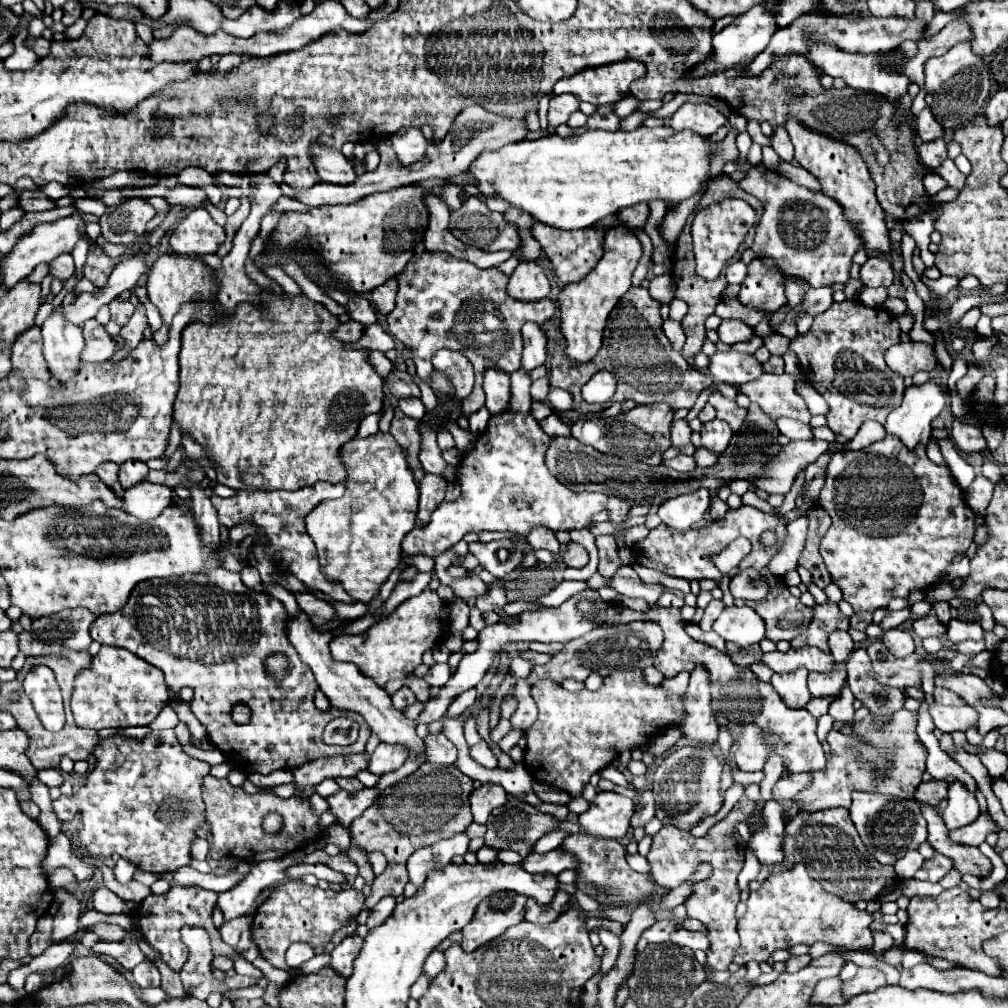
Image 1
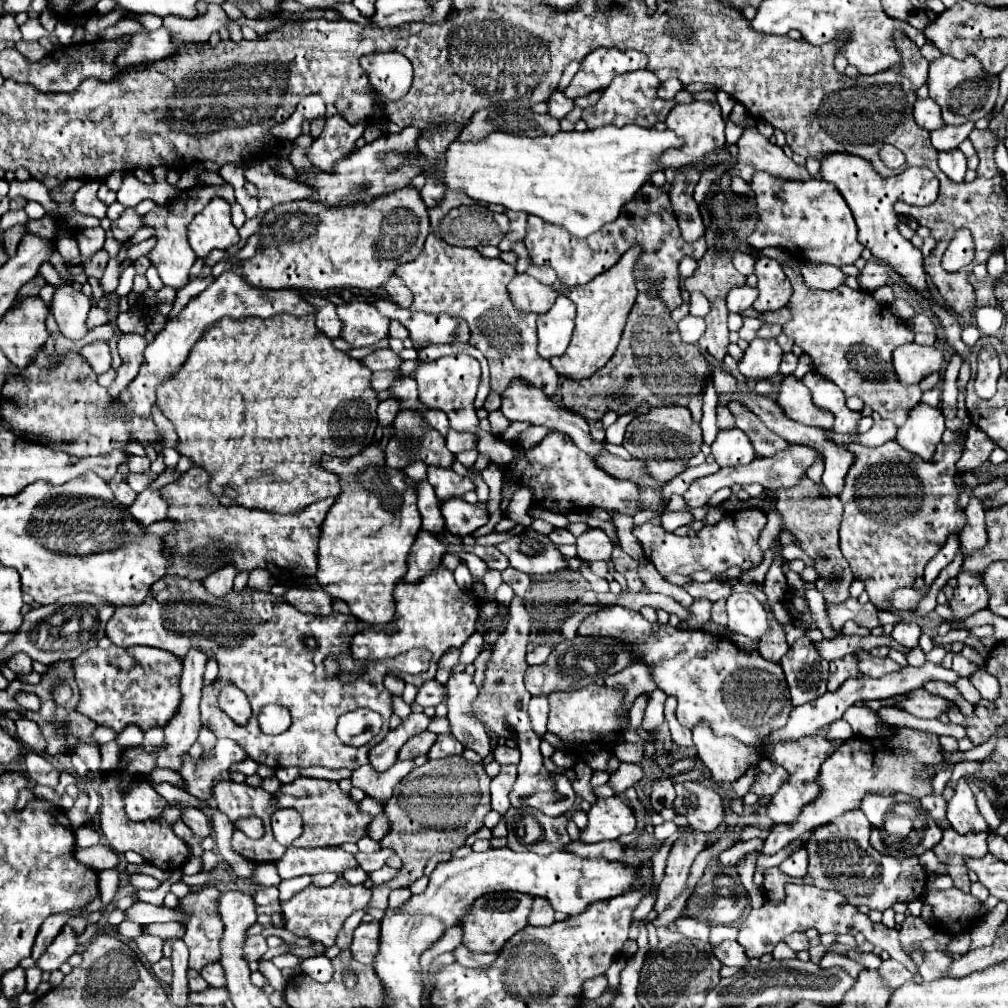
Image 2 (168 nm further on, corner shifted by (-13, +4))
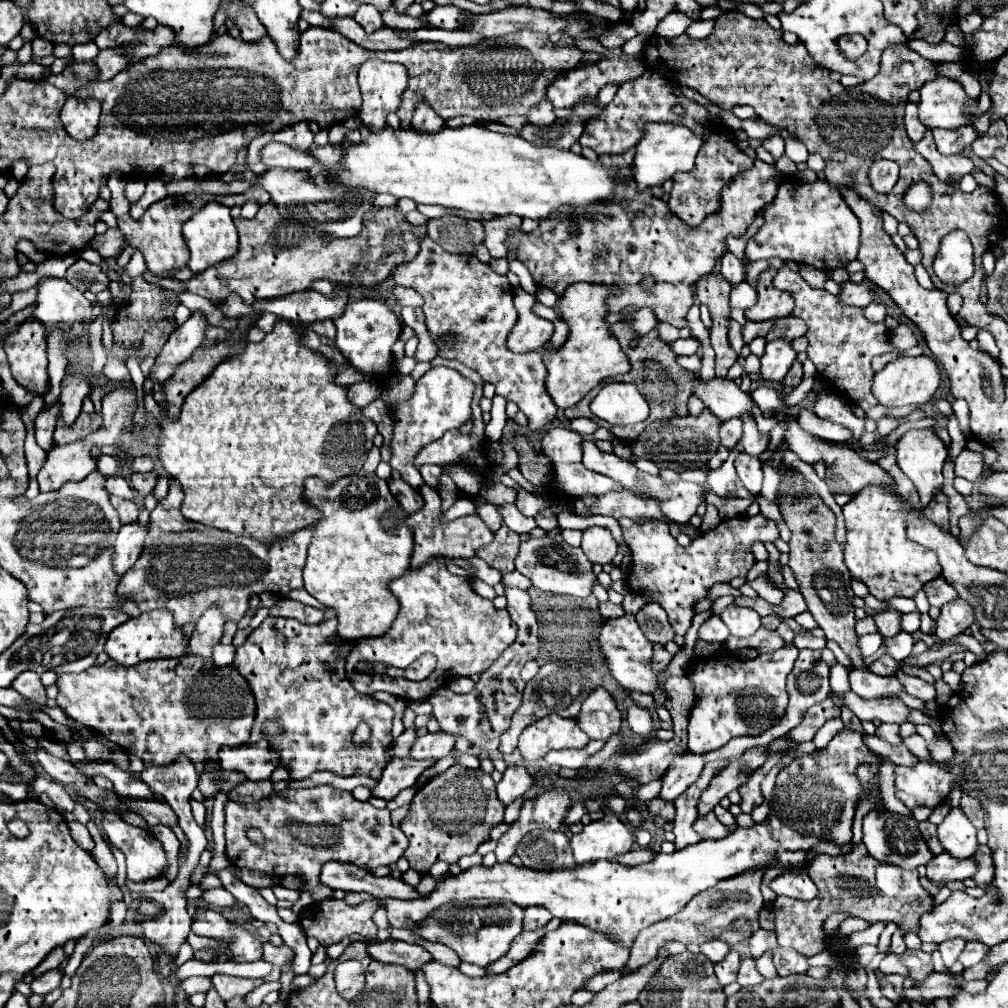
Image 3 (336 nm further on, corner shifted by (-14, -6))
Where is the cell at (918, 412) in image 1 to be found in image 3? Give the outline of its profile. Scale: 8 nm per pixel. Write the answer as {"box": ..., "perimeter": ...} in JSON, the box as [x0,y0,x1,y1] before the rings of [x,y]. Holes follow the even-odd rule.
{"box":[894,428,948,508],"perimeter":[[[922,428],[922,430],[908,430],[896,444],[894,444],[894,450],[896,450],[896,458],[898,458],[898,466],[900,470],[914,482],[914,486],[918,488],[918,494],[920,494],[920,502],[922,502],[922,508],[932,500],[932,496],[942,490],[942,466],[944,466],[944,460],[948,456],[948,450],[944,446],[944,442],[936,436],[936,432],[932,428]]]}

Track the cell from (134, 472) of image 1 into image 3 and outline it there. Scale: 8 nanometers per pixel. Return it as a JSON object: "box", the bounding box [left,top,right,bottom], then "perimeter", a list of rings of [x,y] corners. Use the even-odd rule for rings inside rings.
{"box":[130,472,158,496],"perimeter":[[[158,472],[132,474],[132,476],[130,476],[130,484],[132,484],[132,488],[136,488],[142,496],[146,496],[146,494],[156,486],[156,478],[158,478]]]}

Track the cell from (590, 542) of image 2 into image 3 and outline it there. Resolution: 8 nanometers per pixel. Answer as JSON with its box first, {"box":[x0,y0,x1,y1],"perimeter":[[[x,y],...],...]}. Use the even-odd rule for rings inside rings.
{"box":[582,528,618,564],"perimeter":[[[586,528],[582,532],[582,550],[592,560],[592,564],[610,564],[616,556],[618,544],[614,542],[612,534],[606,528]]]}

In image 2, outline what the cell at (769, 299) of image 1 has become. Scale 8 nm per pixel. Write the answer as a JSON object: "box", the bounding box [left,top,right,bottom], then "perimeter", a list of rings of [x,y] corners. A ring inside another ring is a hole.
{"box":[753,258,791,312],"perimeter":[[[759,258],[759,262],[755,264],[755,274],[759,298],[755,300],[753,308],[757,312],[767,312],[787,306],[791,298],[791,284],[783,274],[781,264],[773,258]]]}

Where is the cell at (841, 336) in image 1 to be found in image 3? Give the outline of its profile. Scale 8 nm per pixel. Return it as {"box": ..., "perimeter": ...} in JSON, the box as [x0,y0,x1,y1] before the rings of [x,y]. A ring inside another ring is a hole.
{"box":[774,264,898,410],"perimeter":[[[786,264],[778,270],[774,278],[774,286],[780,290],[786,290],[794,296],[796,306],[792,310],[792,316],[804,320],[808,324],[808,358],[814,362],[818,374],[822,380],[826,376],[830,378],[832,386],[842,392],[848,402],[860,406],[862,410],[868,410],[872,406],[878,406],[878,400],[872,396],[872,358],[886,354],[886,352],[898,352],[890,344],[890,334],[884,322],[870,322],[864,316],[864,308],[860,306],[846,306],[840,304],[840,298],[826,292],[812,288],[798,272],[790,270]]]}

